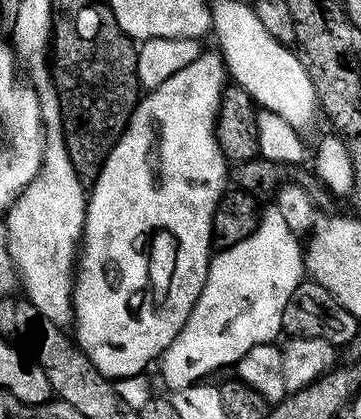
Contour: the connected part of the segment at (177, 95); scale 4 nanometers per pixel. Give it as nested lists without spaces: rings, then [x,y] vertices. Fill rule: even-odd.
[[[212,54],[212,56],[204,55],[202,58],[197,59],[191,63],[188,68],[182,68],[177,70],[177,74],[173,74],[173,78],[165,78],[165,82],[161,82],[161,86],[150,89],[136,103],[135,109],[131,112],[131,121],[127,123],[127,129],[121,134],[121,138],[113,146],[113,150],[108,154],[107,161],[104,162],[102,170],[99,172],[98,178],[93,181],[89,188],[89,195],[87,197],[87,213],[85,214],[85,222],[83,223],[83,238],[81,241],[81,247],[77,252],[77,267],[73,273],[73,287],[71,289],[71,307],[73,309],[73,324],[75,320],[75,336],[73,332],[73,340],[77,345],[79,351],[84,352],[89,358],[91,365],[99,371],[102,376],[110,378],[112,381],[120,382],[126,376],[135,376],[138,372],[143,372],[151,363],[158,361],[162,357],[165,349],[171,345],[173,338],[177,338],[177,334],[181,330],[181,326],[185,326],[185,322],[189,318],[189,314],[193,310],[193,306],[197,302],[197,298],[201,294],[201,290],[205,286],[205,278],[207,277],[207,267],[211,264],[211,258],[213,255],[213,241],[211,238],[211,227],[213,226],[213,218],[215,217],[215,208],[219,205],[219,199],[222,198],[225,189],[229,184],[229,164],[224,159],[222,150],[218,146],[218,138],[215,137],[215,123],[216,117],[219,115],[220,100],[222,98],[222,92],[225,87],[223,81],[219,79],[219,72],[221,76],[221,60],[218,55]]]

